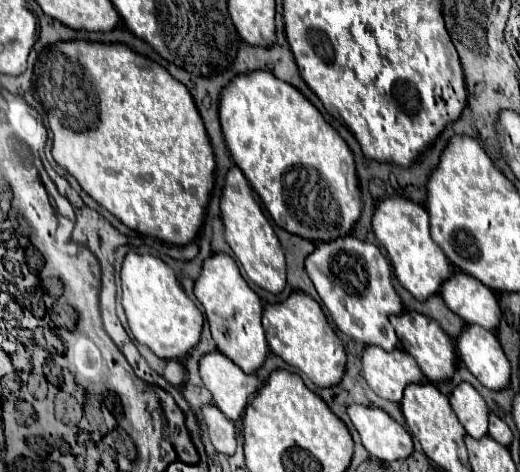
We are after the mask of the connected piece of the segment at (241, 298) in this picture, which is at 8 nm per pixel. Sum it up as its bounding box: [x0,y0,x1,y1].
[195,253,267,373]

